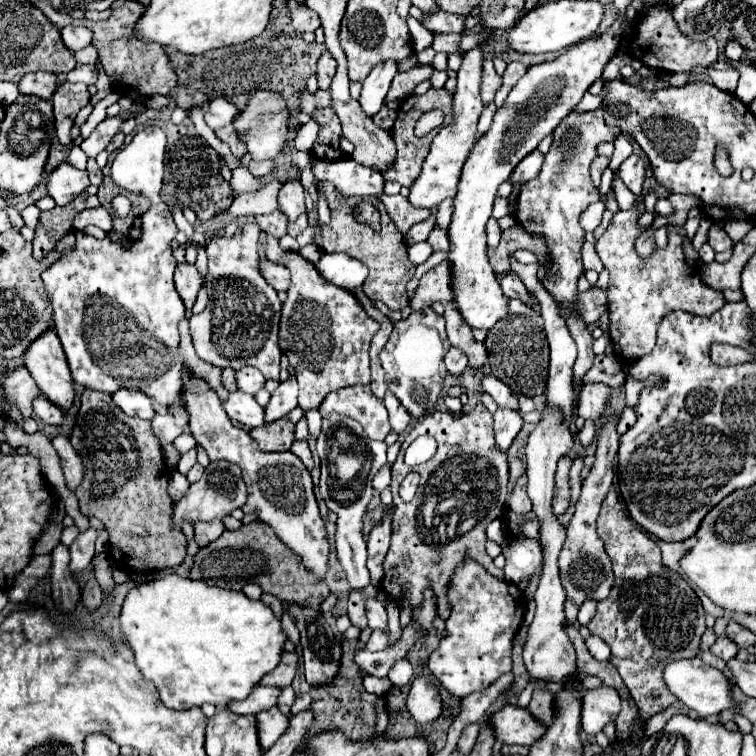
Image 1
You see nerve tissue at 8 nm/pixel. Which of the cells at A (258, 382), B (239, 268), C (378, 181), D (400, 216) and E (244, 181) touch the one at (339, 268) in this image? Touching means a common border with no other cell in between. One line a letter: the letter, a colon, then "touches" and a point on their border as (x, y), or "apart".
A: apart
B: apart
C: apart
D: apart
E: apart

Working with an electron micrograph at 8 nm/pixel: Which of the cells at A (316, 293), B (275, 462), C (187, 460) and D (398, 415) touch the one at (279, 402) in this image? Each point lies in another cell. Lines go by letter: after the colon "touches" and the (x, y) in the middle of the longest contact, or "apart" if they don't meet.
A: touches (298, 388)
B: apart
C: apart
D: apart

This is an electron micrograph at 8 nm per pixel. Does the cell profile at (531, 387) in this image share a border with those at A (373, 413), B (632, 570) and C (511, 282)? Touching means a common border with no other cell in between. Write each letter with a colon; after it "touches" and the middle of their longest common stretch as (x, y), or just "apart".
A: apart
B: apart
C: touches (522, 302)

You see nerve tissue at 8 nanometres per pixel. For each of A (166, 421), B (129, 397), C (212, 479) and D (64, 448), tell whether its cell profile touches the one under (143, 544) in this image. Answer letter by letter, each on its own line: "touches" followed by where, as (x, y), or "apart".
A: touches (154, 434)
B: touches (125, 413)
C: touches (171, 517)
D: touches (81, 462)

